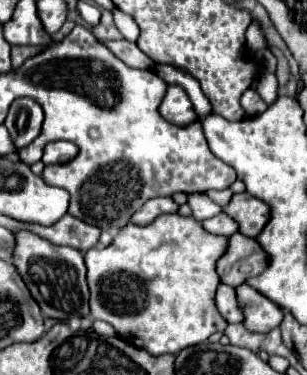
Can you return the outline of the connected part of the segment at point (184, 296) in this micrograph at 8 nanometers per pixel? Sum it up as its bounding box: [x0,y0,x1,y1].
[85,214,227,356]

